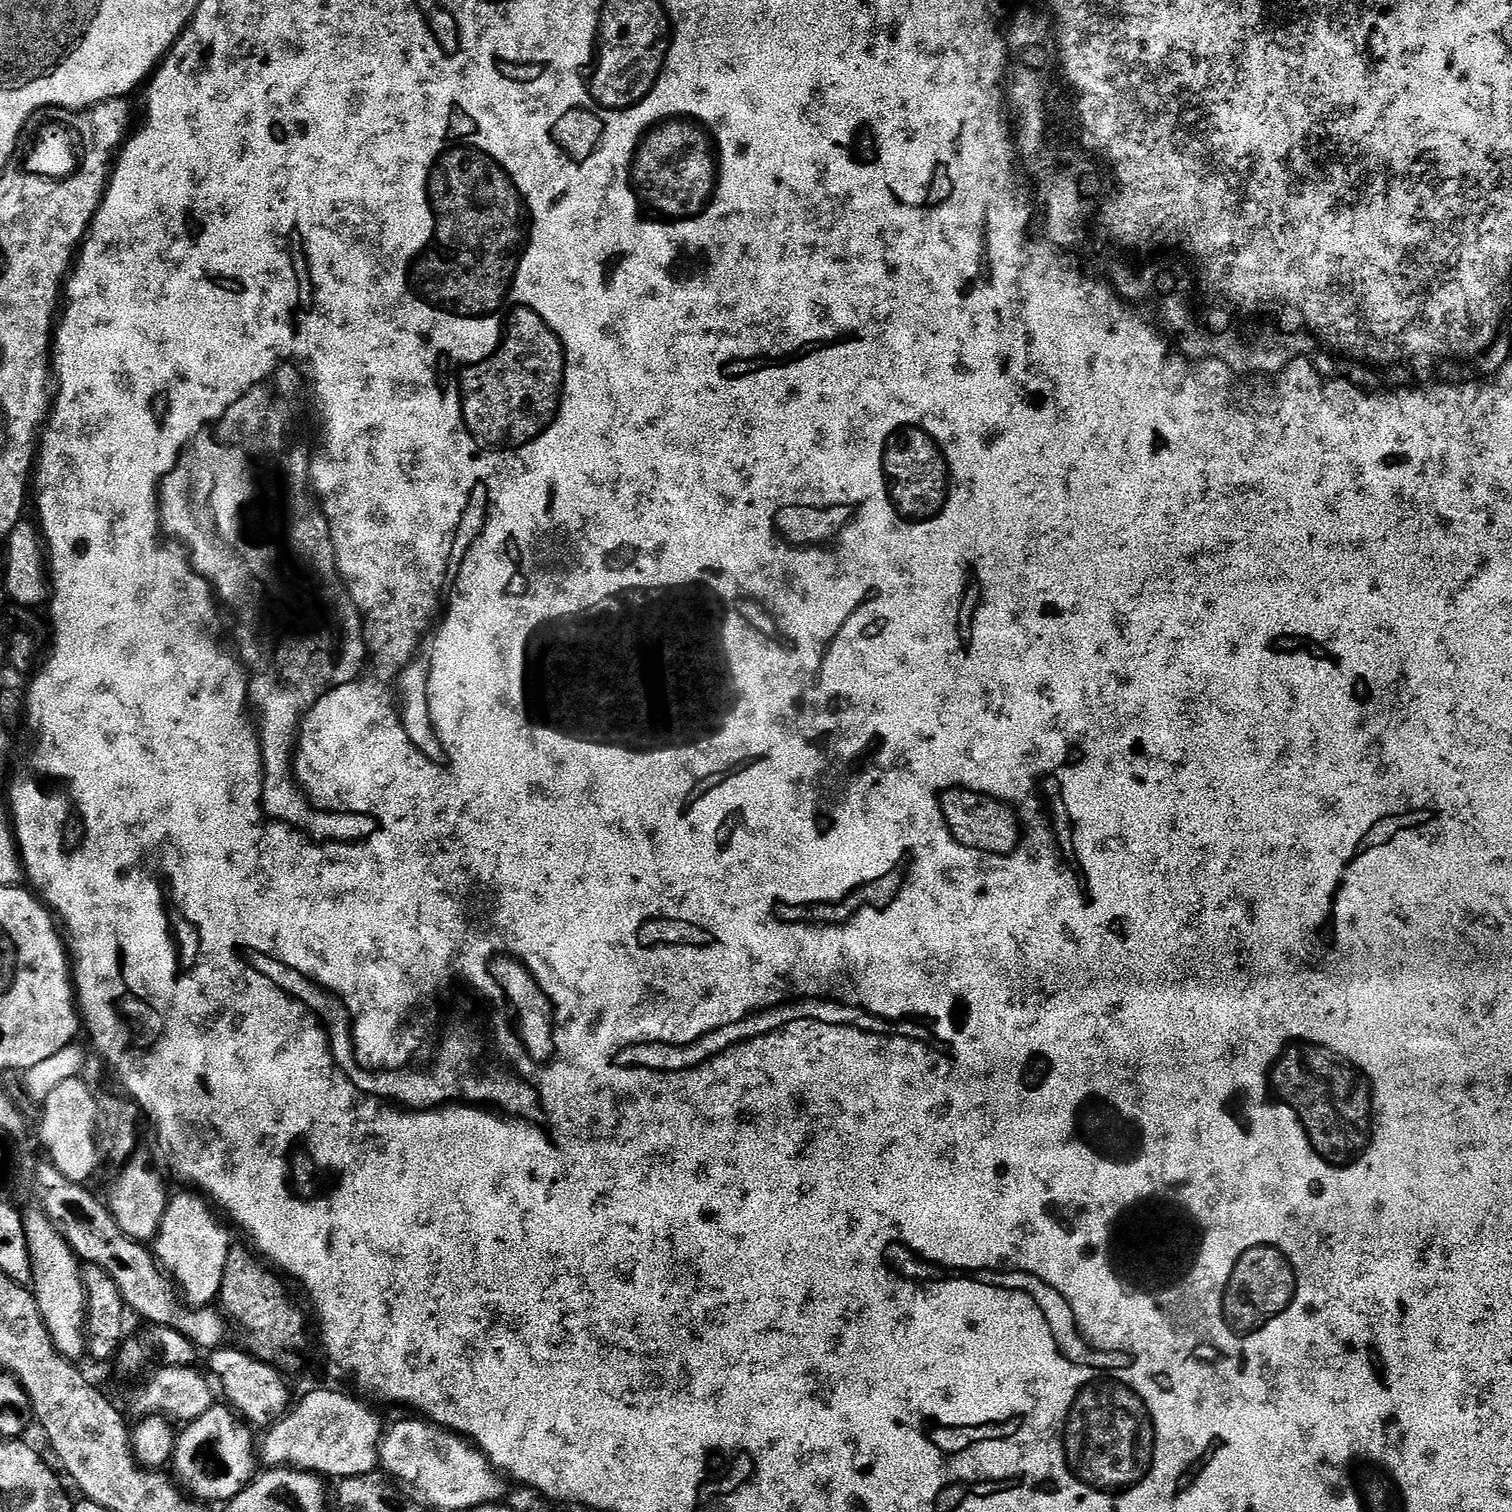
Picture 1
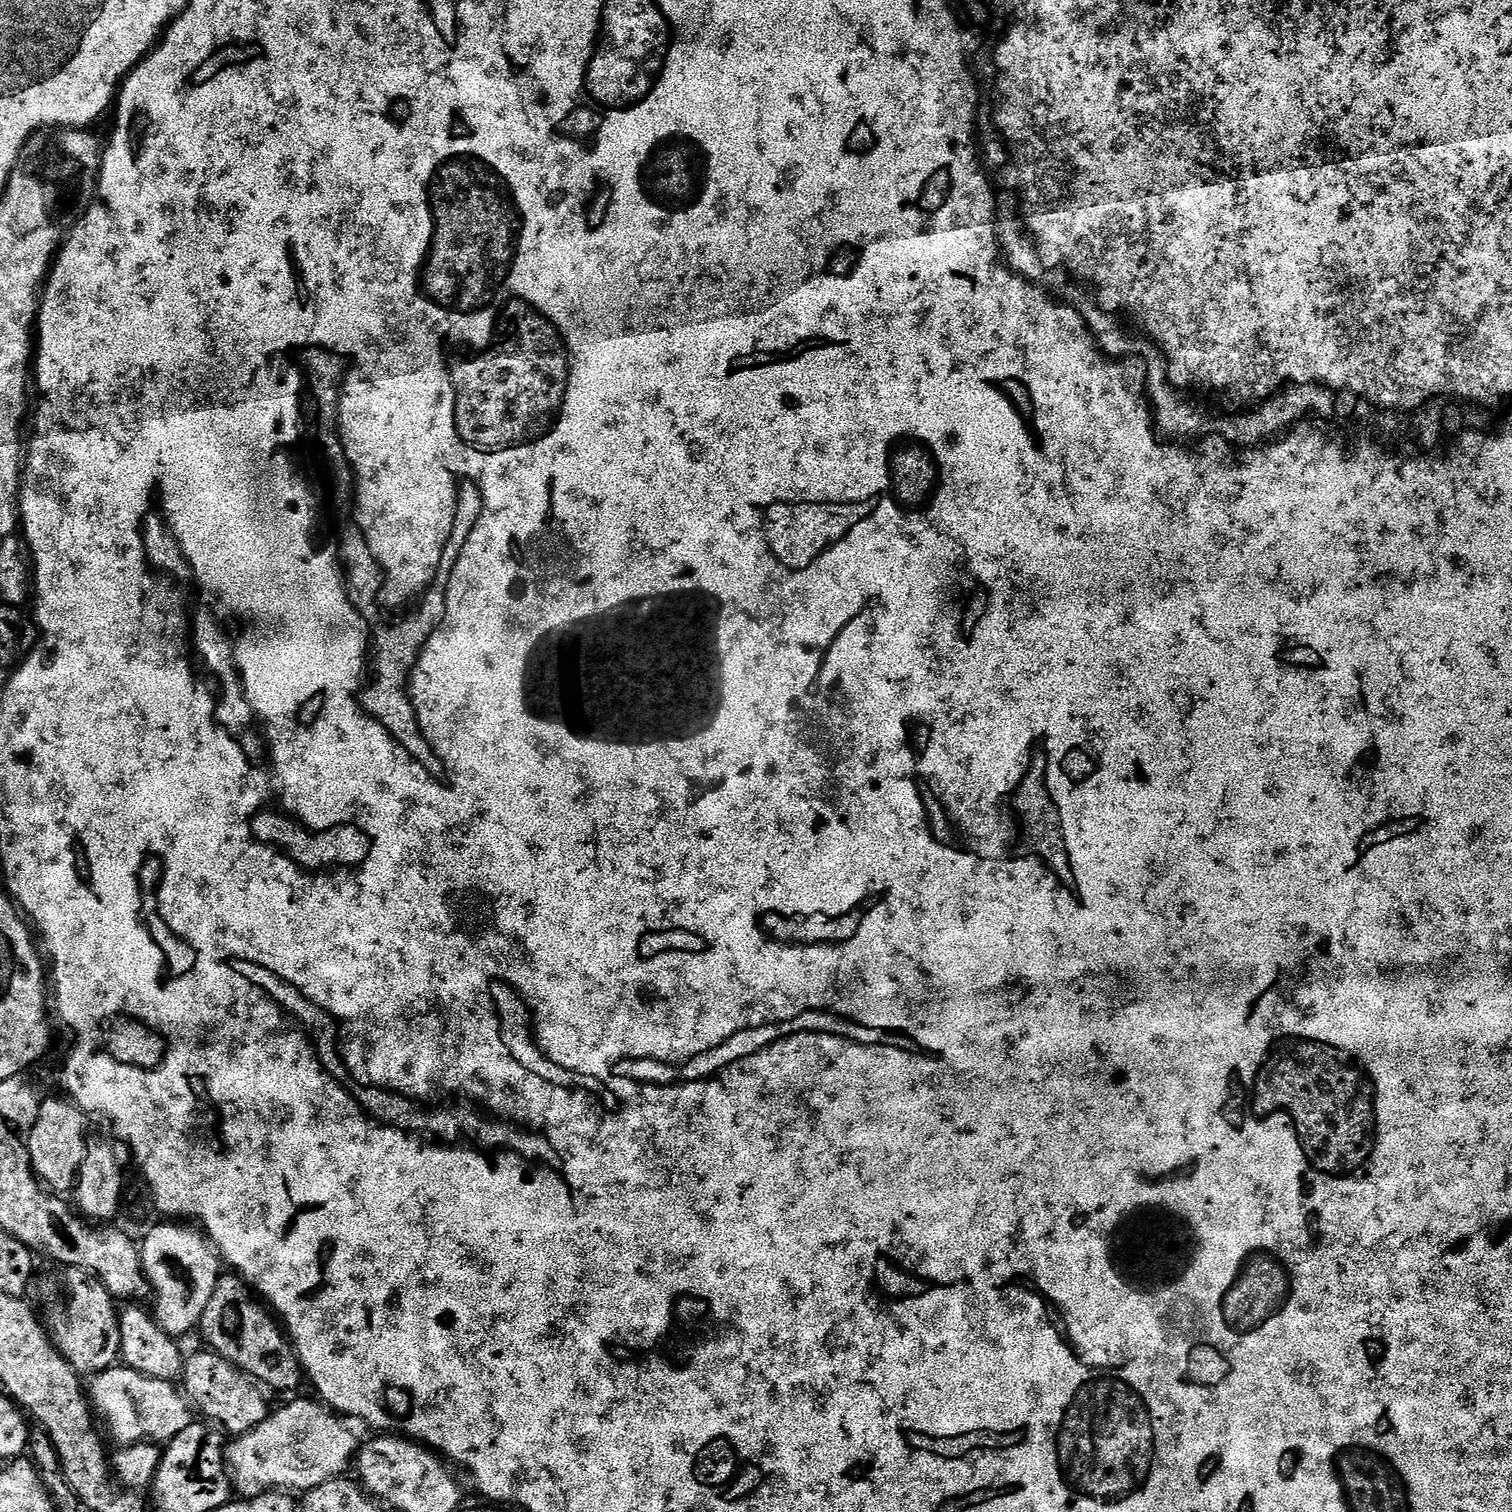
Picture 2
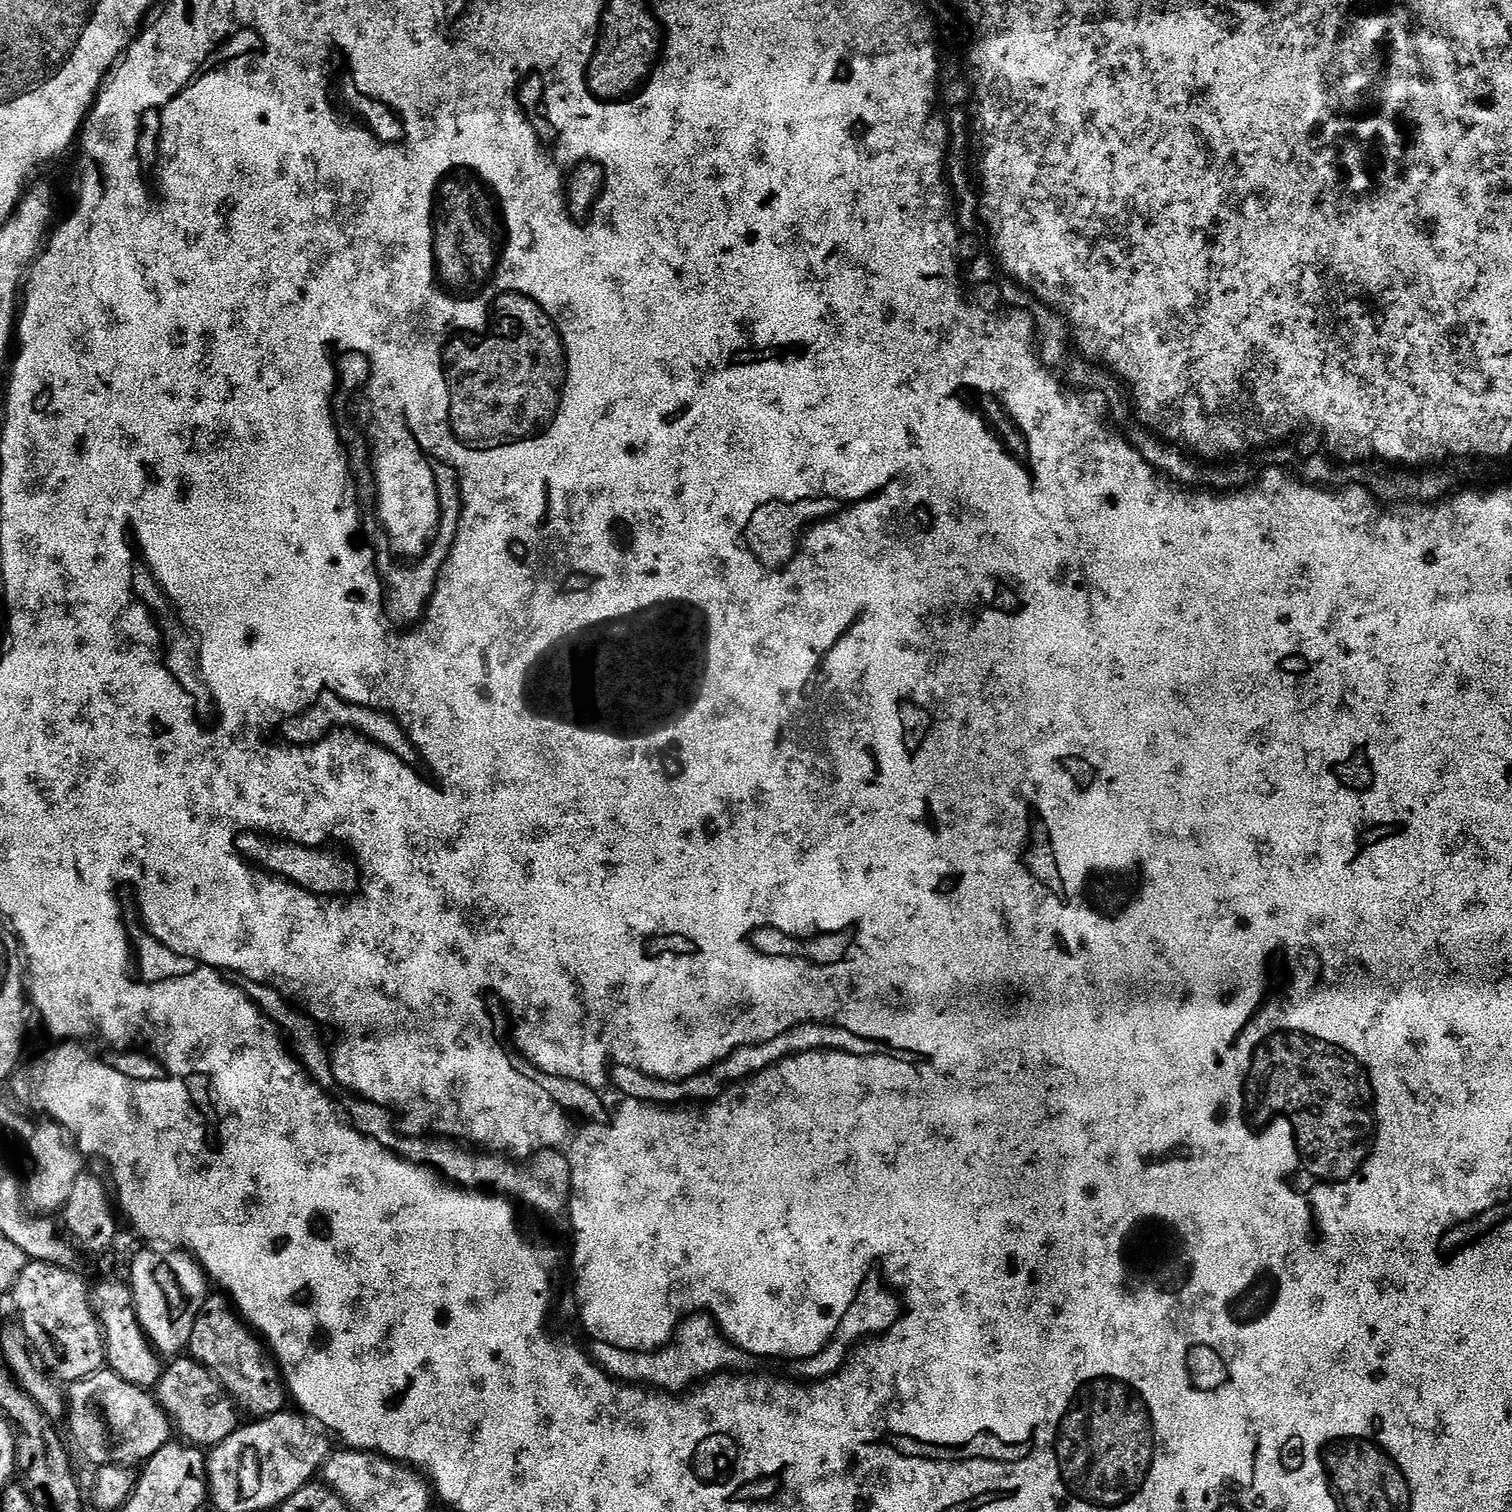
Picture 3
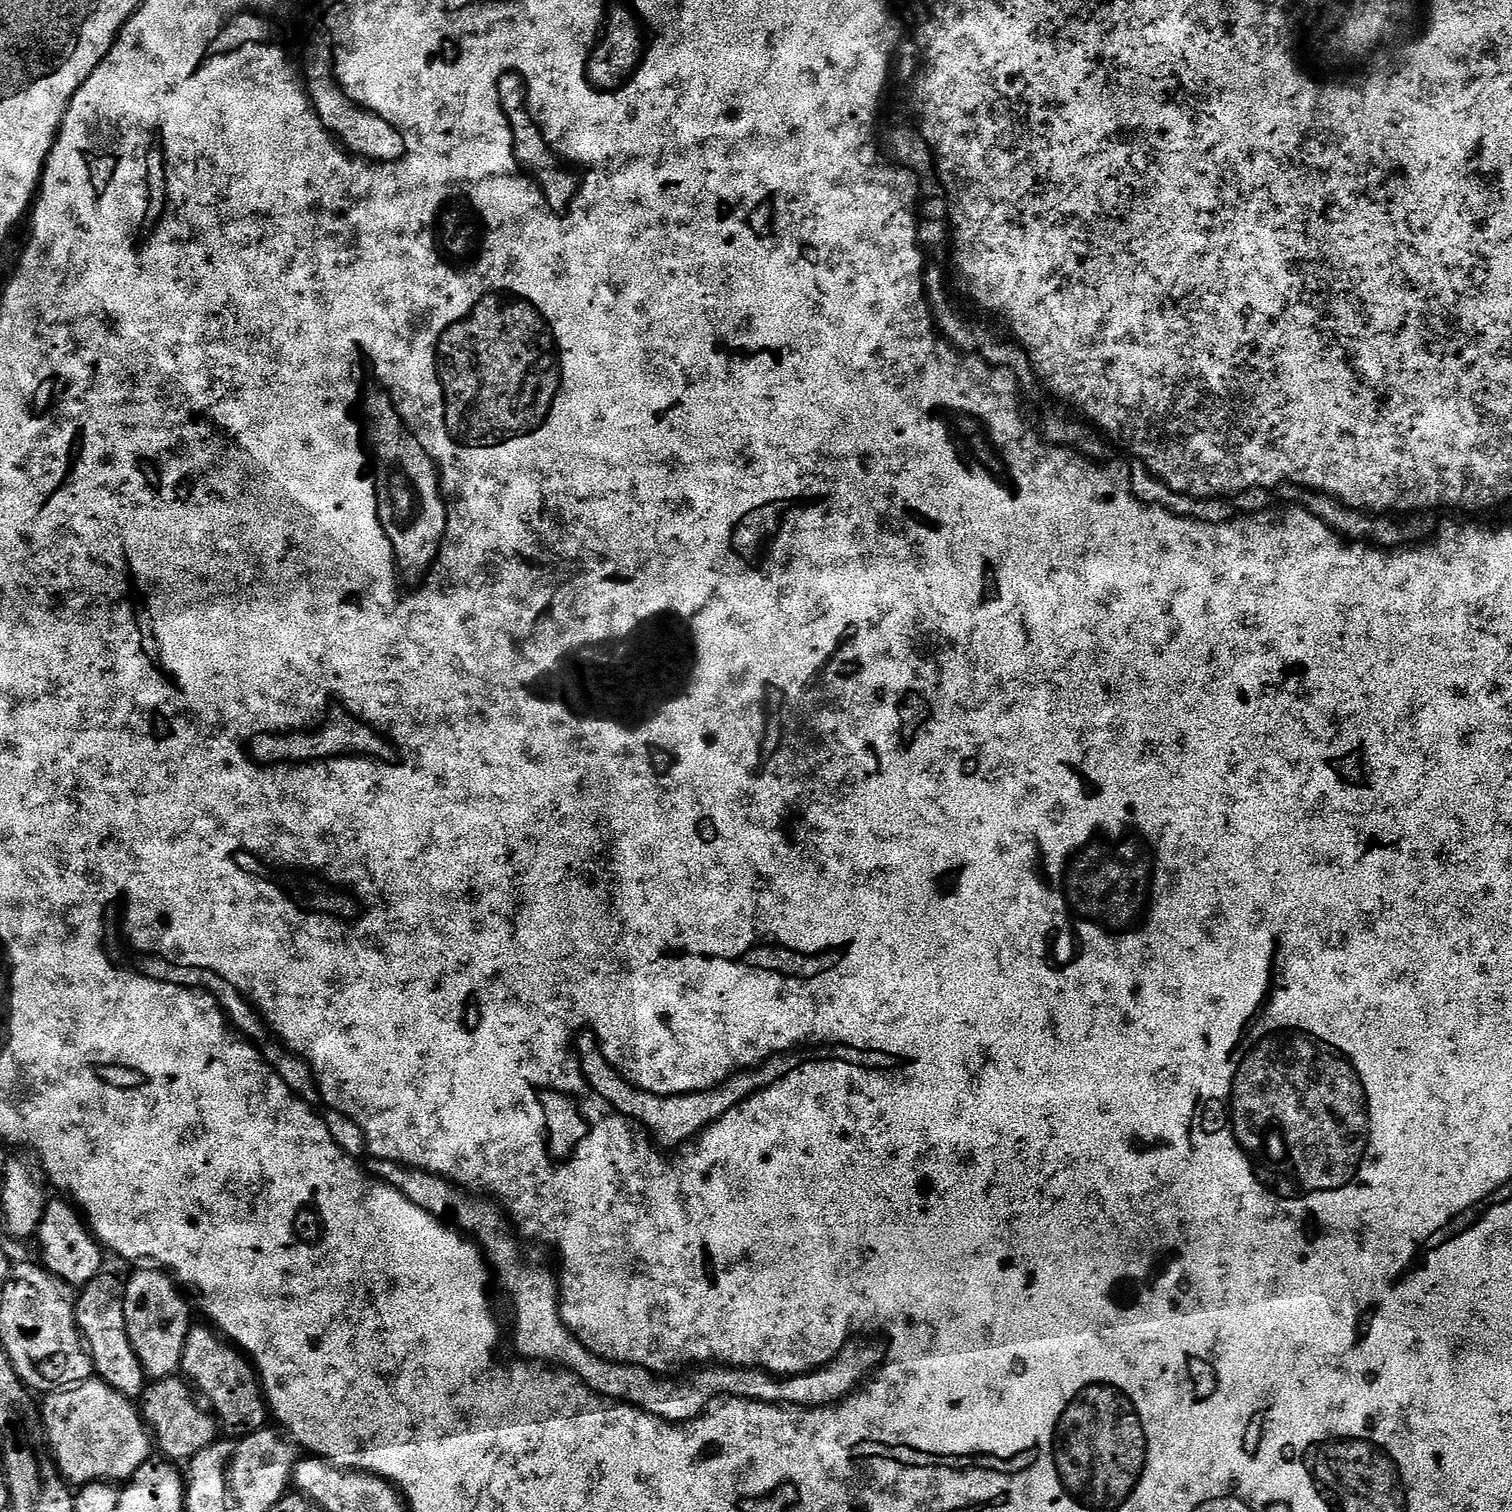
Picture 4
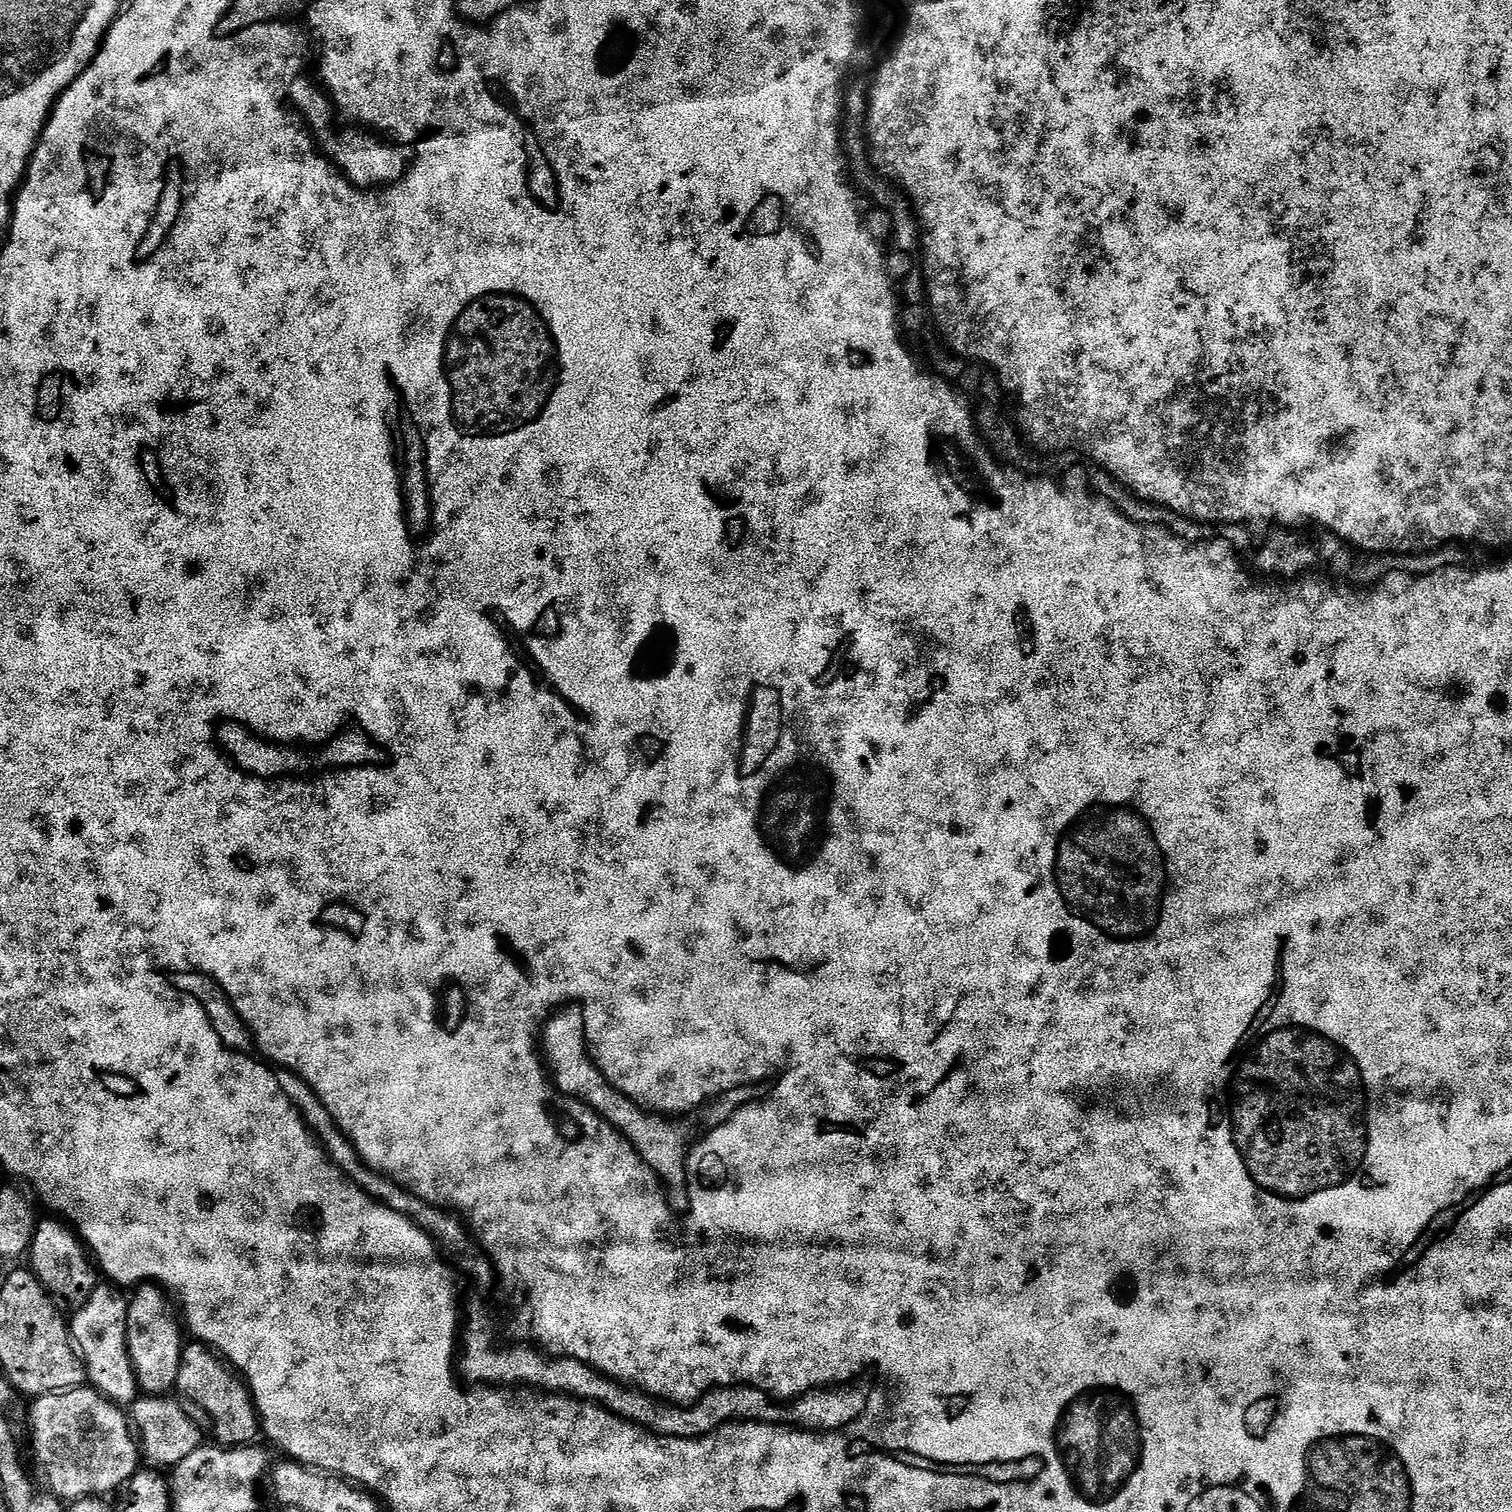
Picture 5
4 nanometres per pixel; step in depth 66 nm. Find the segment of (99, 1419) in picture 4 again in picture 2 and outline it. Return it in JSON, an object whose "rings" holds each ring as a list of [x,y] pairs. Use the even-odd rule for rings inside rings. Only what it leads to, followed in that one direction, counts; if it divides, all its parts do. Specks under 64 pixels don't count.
{"rings":[[[113,1366],[99,1372],[90,1380],[90,1403],[98,1413],[99,1419],[108,1423],[107,1435],[117,1440],[120,1446],[142,1444],[145,1442],[167,1442],[173,1440],[182,1430],[194,1423],[194,1409],[187,1396],[173,1381],[144,1376],[127,1366]]]}

